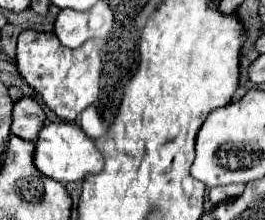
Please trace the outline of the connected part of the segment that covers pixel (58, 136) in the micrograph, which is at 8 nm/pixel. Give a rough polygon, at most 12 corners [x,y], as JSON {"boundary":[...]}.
{"boundary":[[49,122],[35,144],[35,166],[57,182],[103,168],[79,124]]}

